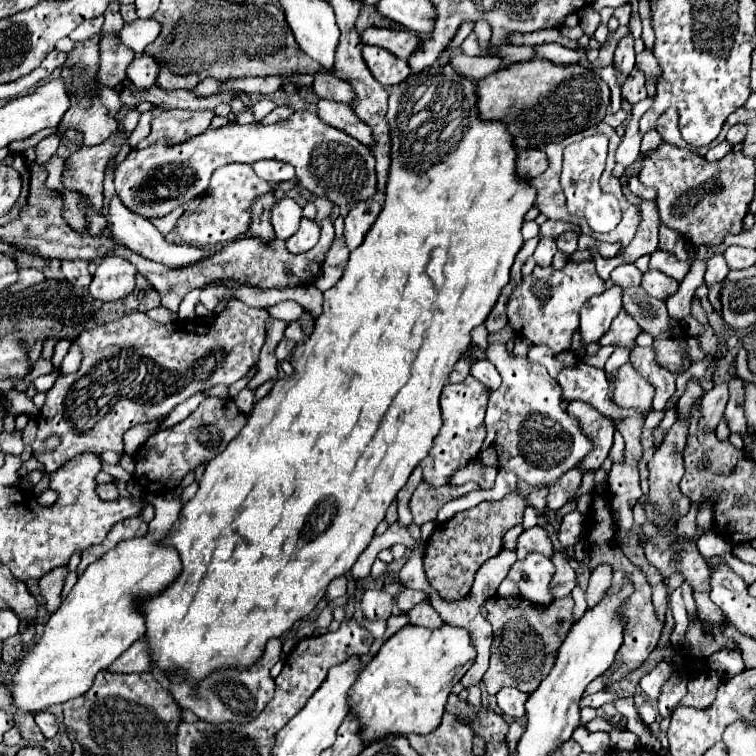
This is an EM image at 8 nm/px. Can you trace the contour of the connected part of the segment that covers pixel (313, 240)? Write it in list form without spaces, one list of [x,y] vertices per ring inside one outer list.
[[[301,218],[299,230],[287,240],[287,250],[293,252],[293,254],[307,252],[307,250],[311,250],[317,244],[319,234],[321,234],[321,226],[315,220]]]

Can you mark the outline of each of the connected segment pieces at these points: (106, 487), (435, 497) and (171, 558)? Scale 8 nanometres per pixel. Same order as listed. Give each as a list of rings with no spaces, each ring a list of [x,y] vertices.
[[[99,484],[97,494],[101,500],[117,500],[119,498],[119,490],[115,484]]]
[[[421,482],[417,486],[417,490],[413,492],[411,496],[411,502],[409,502],[409,510],[413,514],[413,522],[417,526],[429,522],[429,520],[435,520],[439,508],[455,498],[461,498],[465,496],[467,492],[471,490],[477,490],[479,486],[477,484],[463,484],[463,486],[445,486],[445,488],[433,488],[425,482]]]
[[[149,494],[147,502],[155,506],[155,518],[149,522],[147,536],[119,542],[113,550],[93,562],[77,580],[67,600],[47,620],[37,646],[23,658],[13,676],[13,700],[23,712],[39,712],[53,704],[63,704],[85,694],[99,670],[115,662],[147,628],[141,600],[169,588],[183,572],[179,552],[161,544],[175,524],[181,502],[175,494]]]

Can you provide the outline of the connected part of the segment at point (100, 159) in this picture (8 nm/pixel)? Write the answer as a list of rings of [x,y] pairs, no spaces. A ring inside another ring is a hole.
[[[113,132],[105,142],[97,146],[81,146],[67,160],[67,172],[63,174],[63,184],[69,190],[81,190],[89,196],[97,210],[103,208],[103,181],[105,166],[111,158],[115,158],[127,138],[127,132]],[[73,176],[73,180],[69,180]]]

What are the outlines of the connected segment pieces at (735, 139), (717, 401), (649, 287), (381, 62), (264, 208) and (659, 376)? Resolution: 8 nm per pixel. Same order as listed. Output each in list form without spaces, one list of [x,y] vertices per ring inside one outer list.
[[[735,124],[735,126],[731,126],[729,132],[727,132],[727,142],[729,142],[731,146],[735,146],[735,144],[743,142],[745,134],[747,134],[747,126],[745,126],[745,124]]]
[[[719,384],[719,386],[713,386],[701,400],[701,408],[699,408],[699,428],[703,430],[715,430],[717,424],[721,422],[723,418],[723,410],[725,410],[725,404],[727,404],[727,384]]]
[[[645,272],[643,274],[643,282],[641,282],[643,290],[653,296],[653,298],[659,298],[659,300],[667,300],[671,294],[677,292],[679,288],[679,282],[669,278],[669,276],[663,276],[663,272]]]
[[[363,46],[363,60],[367,64],[367,68],[371,70],[371,74],[383,84],[383,86],[391,86],[391,84],[399,84],[403,82],[411,68],[407,68],[405,60],[399,60],[395,54],[387,52],[385,48],[379,46]]]
[[[267,192],[267,196],[259,196],[259,200],[255,200],[255,204],[251,206],[251,224],[249,224],[249,236],[259,236],[263,240],[273,240],[273,226],[269,222],[269,210],[273,206],[275,198],[271,192]]]
[[[635,346],[631,350],[631,364],[633,368],[655,388],[655,410],[663,410],[667,400],[675,394],[677,372],[671,372],[663,368],[655,360],[655,348],[653,346]]]

